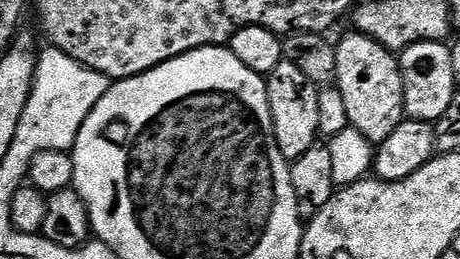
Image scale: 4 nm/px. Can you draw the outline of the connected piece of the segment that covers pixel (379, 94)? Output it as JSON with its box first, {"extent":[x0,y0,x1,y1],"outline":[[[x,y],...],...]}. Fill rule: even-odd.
{"extent":[335,32,407,144],"outline":[[[349,32],[342,42],[336,43],[336,47],[335,89],[343,96],[349,125],[361,132],[368,142],[380,144],[407,118],[398,55],[383,44],[371,40],[371,36],[363,36],[356,32]]]}

